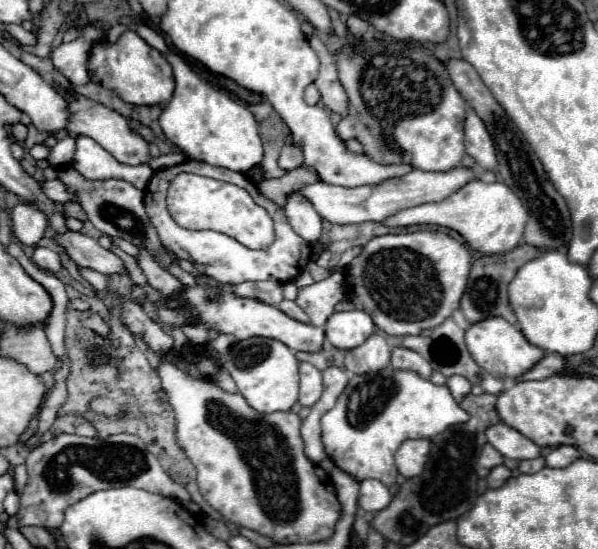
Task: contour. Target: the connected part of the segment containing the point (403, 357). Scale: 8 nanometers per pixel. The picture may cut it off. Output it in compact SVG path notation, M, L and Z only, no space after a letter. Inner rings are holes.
M393 348L391 350L391 366L397 370L413 370L423 378L429 378L433 372L429 368L429 362L421 354L417 354L409 348Z

